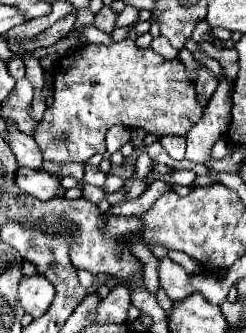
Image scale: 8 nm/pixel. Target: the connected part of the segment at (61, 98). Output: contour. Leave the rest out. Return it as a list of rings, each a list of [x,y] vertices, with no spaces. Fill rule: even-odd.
[[[130,38],[108,46],[86,44],[56,64],[54,102],[44,112],[42,132],[34,140],[46,160],[58,164],[86,162],[96,152],[106,152],[104,136],[114,124],[144,128],[158,136],[186,136],[202,114],[204,106],[198,102],[194,82],[190,82],[188,70],[180,60],[166,60],[152,48],[136,48]],[[54,132],[66,132],[66,142],[54,144],[50,140]]]

